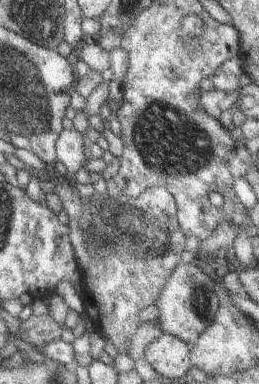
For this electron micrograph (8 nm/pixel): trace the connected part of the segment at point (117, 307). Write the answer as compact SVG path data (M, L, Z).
M44 165L39 176L48 188L54 190L63 205L64 212L69 217L68 226L77 263L82 271L85 315L95 326L95 329L114 345L118 353L129 354L130 342L140 329L139 313L155 305L160 299L160 293L168 284L173 270L181 264L181 255L185 251L186 235L178 220L178 205L174 195L165 186L147 188L138 198L129 196L113 197L95 191L91 197L81 197L74 184L57 173L52 166Z

